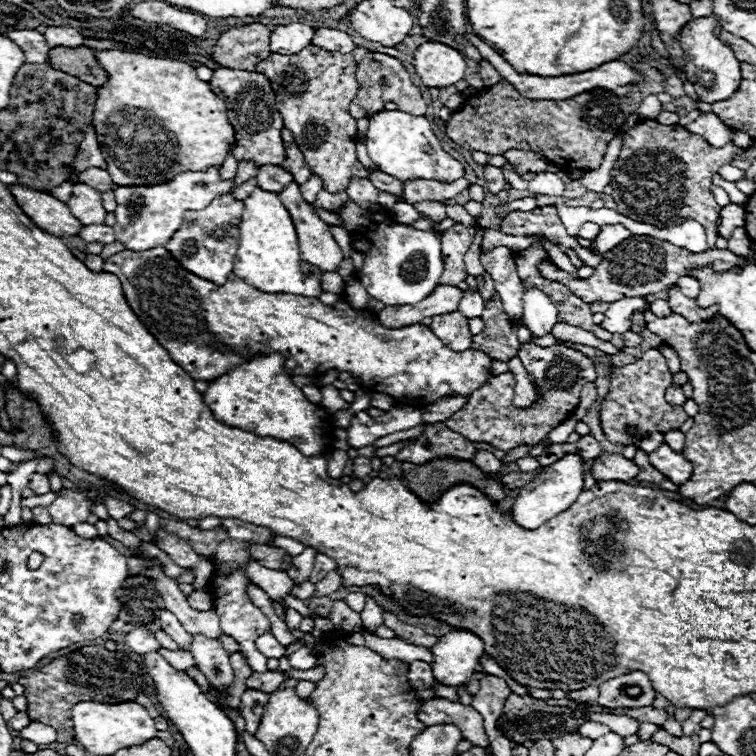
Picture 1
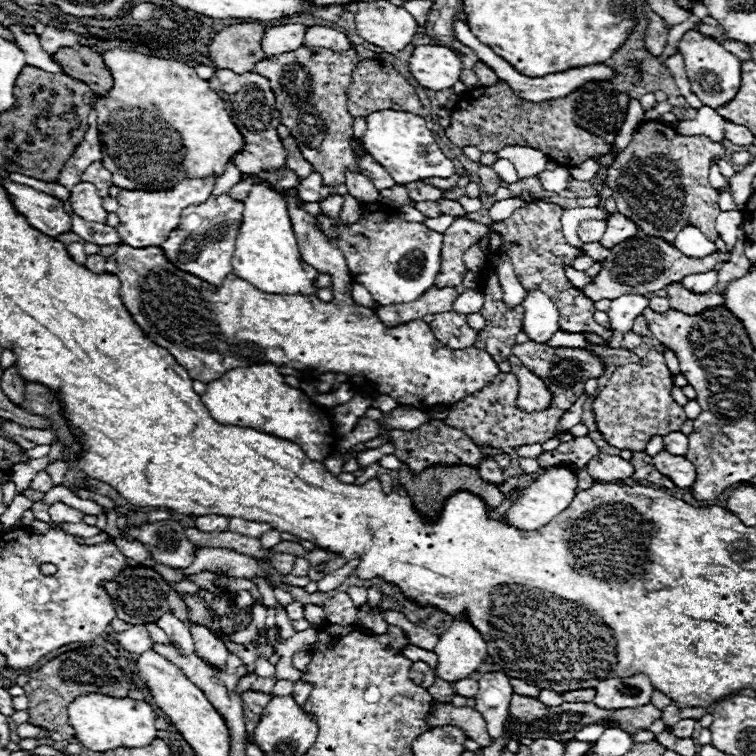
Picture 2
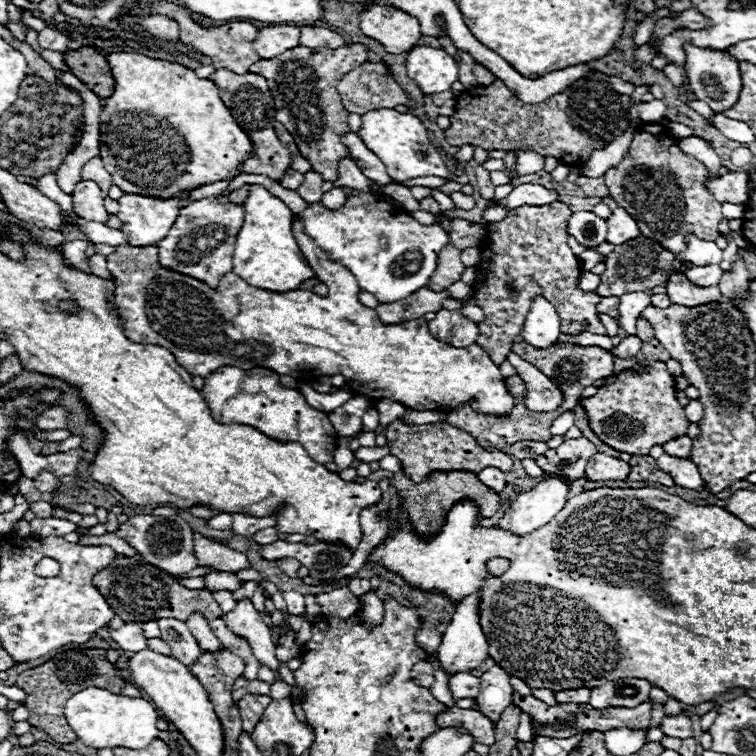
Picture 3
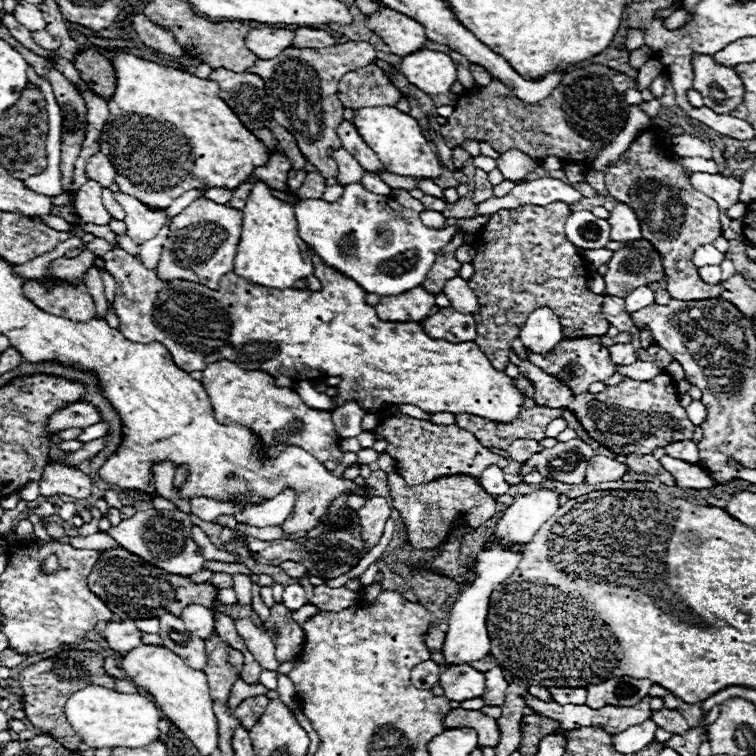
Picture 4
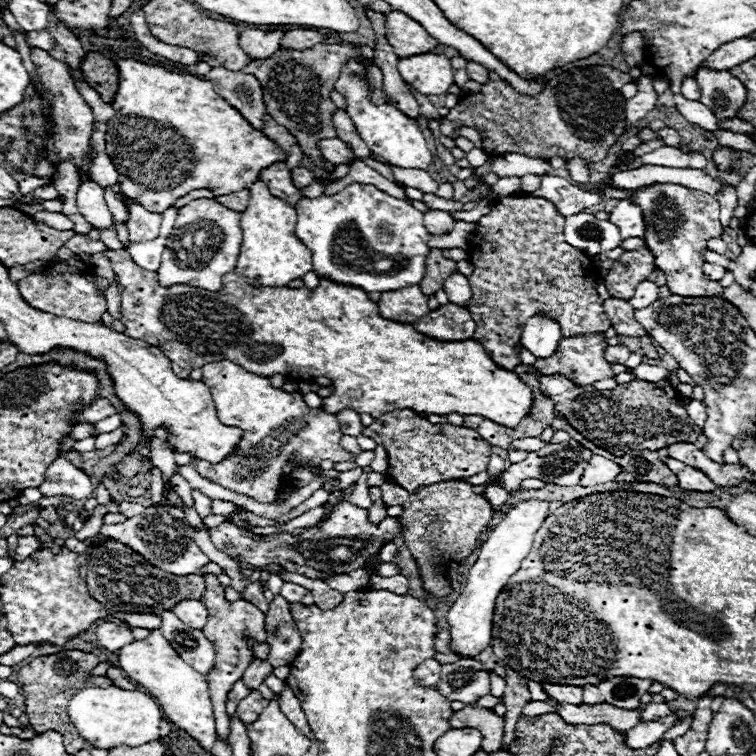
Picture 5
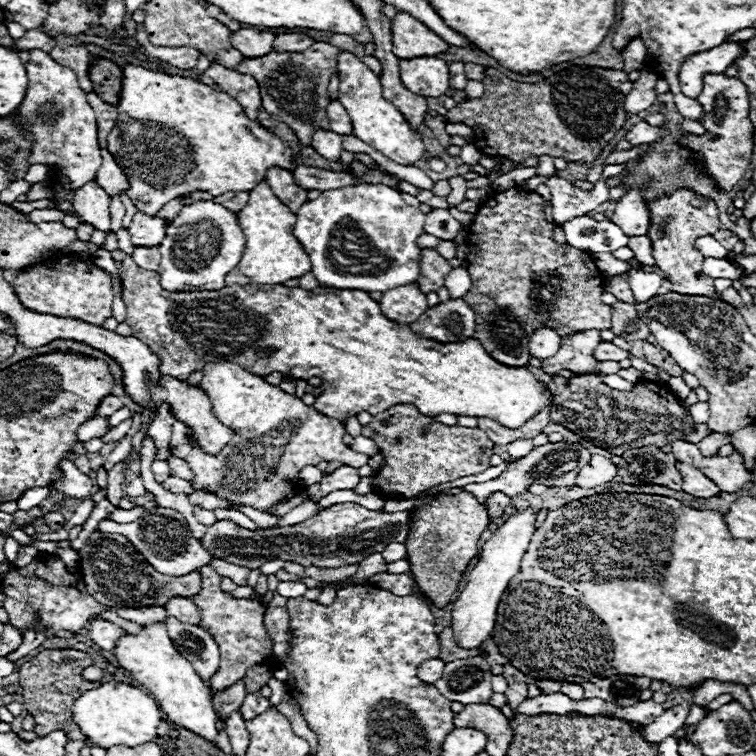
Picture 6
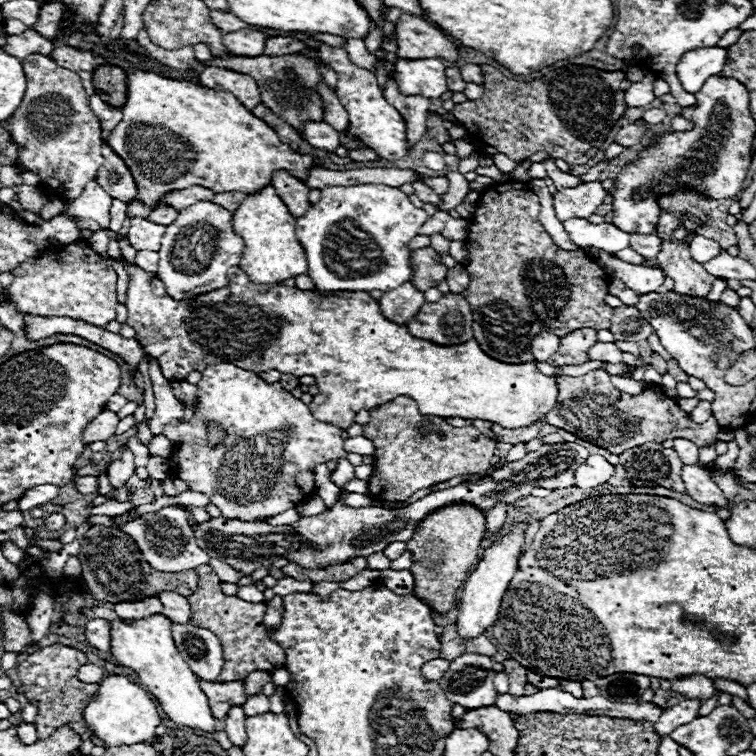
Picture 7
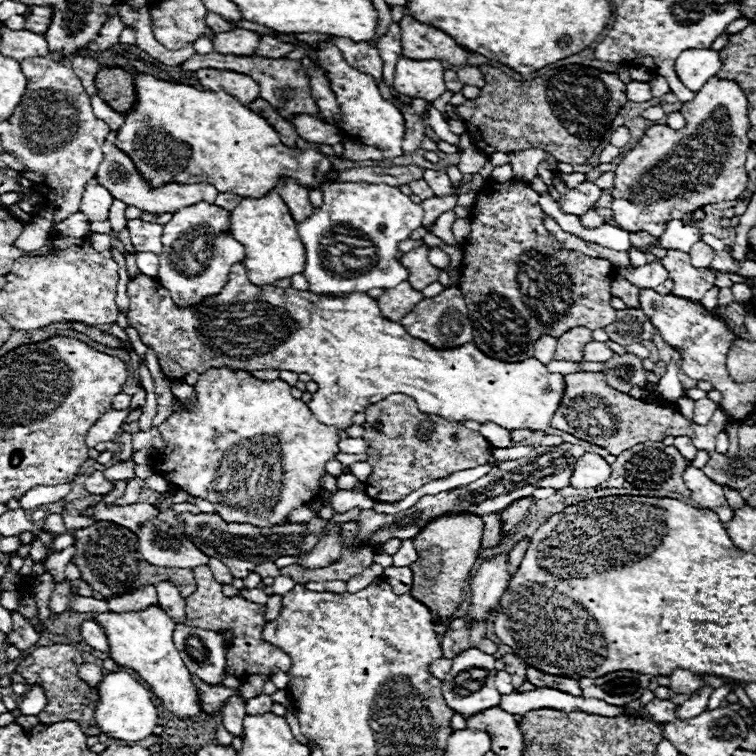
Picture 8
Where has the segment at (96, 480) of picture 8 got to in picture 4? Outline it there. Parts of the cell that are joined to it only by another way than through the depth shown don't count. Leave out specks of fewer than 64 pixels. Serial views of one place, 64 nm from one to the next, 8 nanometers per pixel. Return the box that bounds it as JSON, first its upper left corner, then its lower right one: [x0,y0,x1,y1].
[40,464,92,500]

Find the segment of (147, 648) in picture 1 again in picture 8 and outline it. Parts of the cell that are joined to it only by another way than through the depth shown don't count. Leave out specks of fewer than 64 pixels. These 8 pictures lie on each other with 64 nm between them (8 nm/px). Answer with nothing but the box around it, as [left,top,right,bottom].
[80,620,108,652]

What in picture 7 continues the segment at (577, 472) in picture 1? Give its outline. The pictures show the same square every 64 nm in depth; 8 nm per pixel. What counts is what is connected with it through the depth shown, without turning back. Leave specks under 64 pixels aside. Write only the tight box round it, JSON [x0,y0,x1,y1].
[456,522,528,640]

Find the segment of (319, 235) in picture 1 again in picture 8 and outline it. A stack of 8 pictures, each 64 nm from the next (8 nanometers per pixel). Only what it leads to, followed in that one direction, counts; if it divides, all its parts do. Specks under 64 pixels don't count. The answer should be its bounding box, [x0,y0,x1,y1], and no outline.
[128,264,564,430]

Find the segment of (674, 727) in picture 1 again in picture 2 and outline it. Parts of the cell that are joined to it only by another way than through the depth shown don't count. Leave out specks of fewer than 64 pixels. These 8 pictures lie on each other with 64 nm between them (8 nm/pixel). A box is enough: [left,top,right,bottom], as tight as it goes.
[662,703,680,728]

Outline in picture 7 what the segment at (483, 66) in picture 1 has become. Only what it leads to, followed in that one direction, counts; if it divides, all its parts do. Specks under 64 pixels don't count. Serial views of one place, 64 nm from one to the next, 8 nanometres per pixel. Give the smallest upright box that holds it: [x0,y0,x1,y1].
[462,64,484,84]

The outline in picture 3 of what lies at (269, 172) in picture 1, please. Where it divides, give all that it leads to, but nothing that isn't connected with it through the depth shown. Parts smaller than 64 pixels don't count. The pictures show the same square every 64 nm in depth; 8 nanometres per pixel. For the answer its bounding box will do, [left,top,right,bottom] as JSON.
[280,170,304,190]

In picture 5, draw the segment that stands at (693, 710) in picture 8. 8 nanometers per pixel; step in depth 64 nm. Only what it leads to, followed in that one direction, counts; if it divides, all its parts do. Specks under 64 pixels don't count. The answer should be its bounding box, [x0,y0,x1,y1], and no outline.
[626,718,674,748]

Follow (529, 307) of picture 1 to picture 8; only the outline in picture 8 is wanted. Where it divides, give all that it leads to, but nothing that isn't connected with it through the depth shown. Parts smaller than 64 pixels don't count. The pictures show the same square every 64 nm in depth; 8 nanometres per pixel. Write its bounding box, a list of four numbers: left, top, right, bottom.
[534,336,558,364]

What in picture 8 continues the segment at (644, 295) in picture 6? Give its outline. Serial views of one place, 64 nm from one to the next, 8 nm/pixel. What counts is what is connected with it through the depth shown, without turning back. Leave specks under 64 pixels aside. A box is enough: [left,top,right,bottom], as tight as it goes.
[614,262,668,290]

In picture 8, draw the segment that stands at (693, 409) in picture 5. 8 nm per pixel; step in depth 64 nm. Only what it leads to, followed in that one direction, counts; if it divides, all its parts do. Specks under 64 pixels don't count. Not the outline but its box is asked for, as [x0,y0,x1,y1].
[693,398,716,424]

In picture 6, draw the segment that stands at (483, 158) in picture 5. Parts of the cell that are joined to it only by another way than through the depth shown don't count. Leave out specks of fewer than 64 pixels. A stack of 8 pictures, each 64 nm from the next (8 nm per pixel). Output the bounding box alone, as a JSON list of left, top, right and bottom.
[460,144,482,164]

